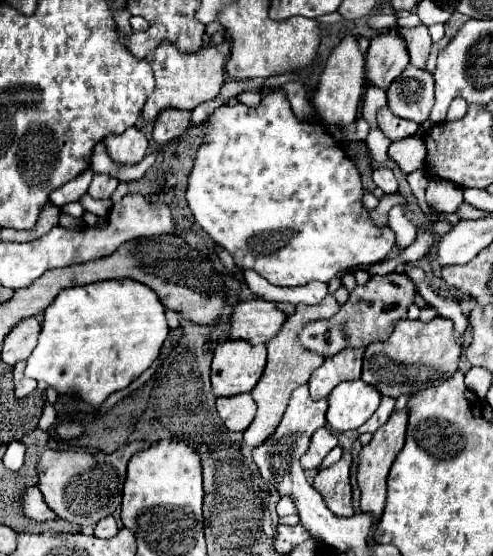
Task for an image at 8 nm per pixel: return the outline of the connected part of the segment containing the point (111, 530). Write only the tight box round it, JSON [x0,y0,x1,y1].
[95,517,119,539]

